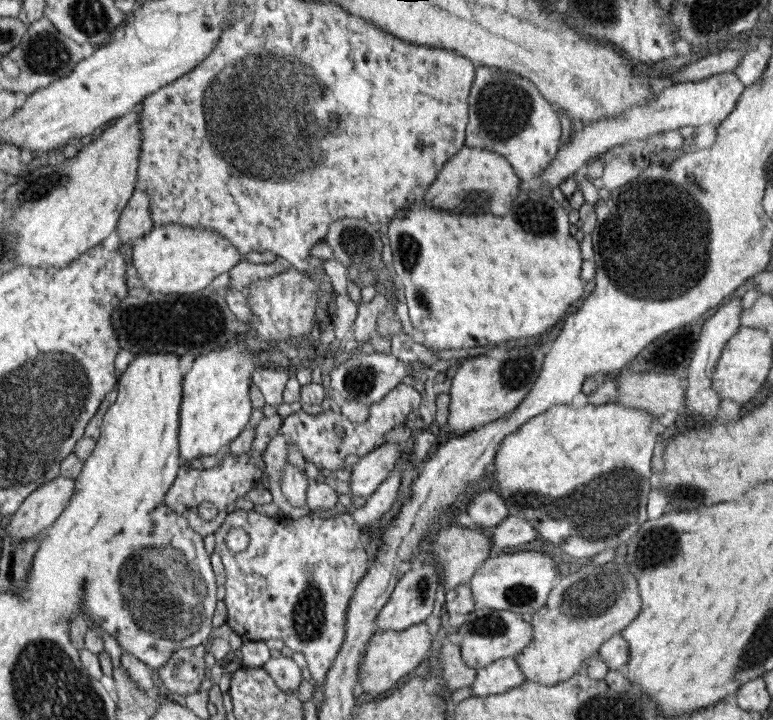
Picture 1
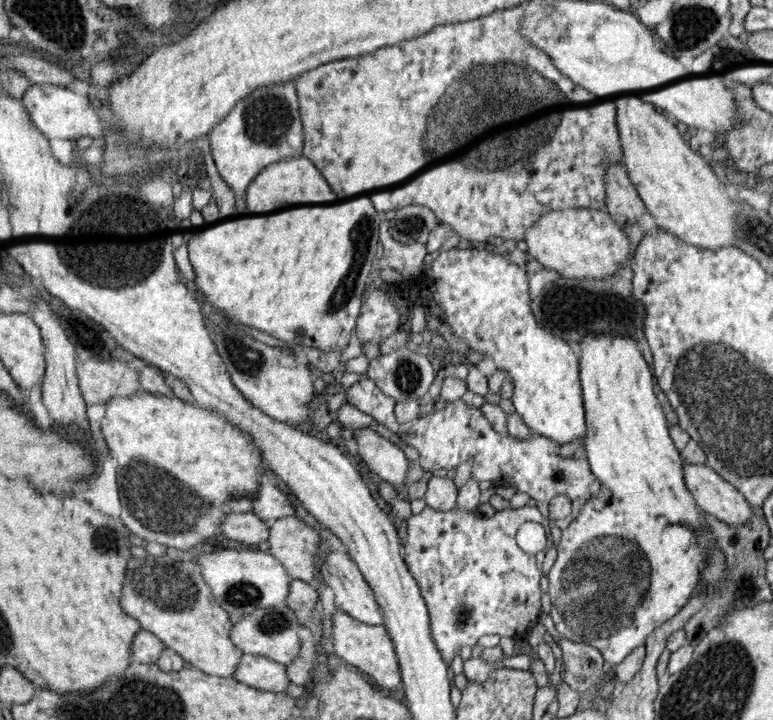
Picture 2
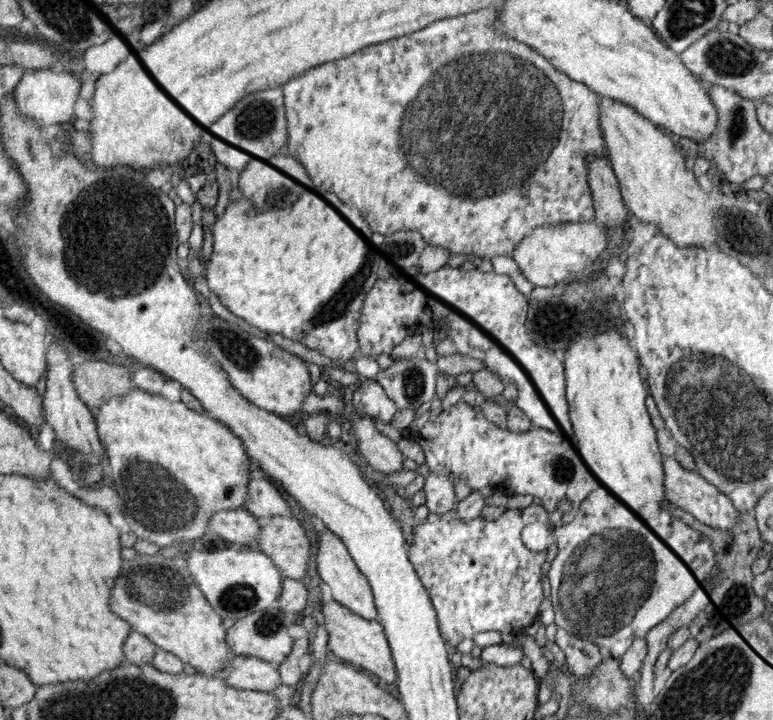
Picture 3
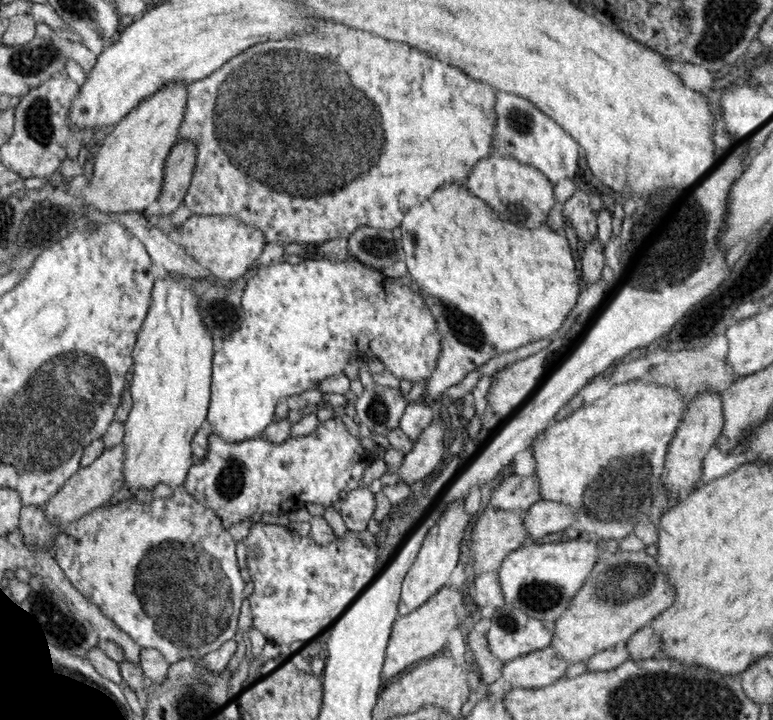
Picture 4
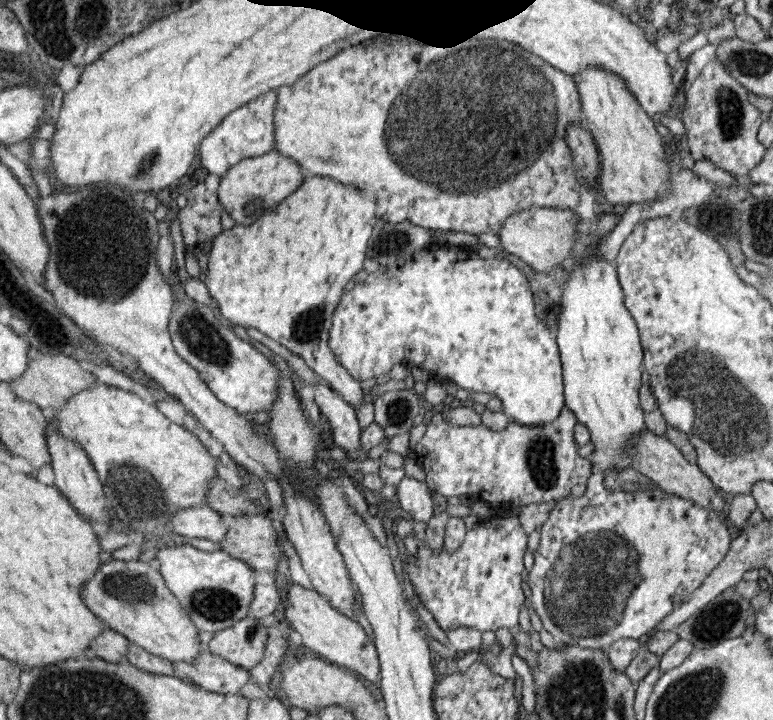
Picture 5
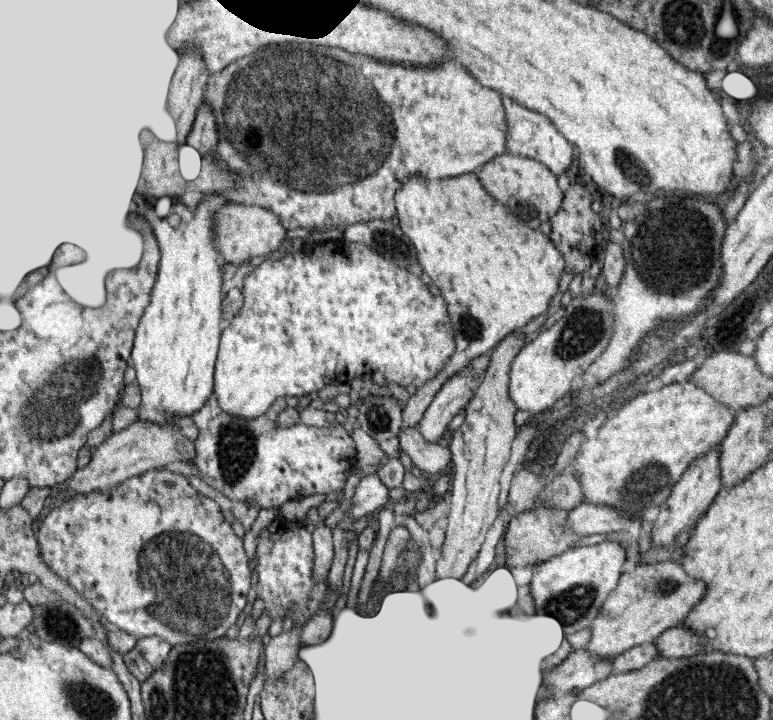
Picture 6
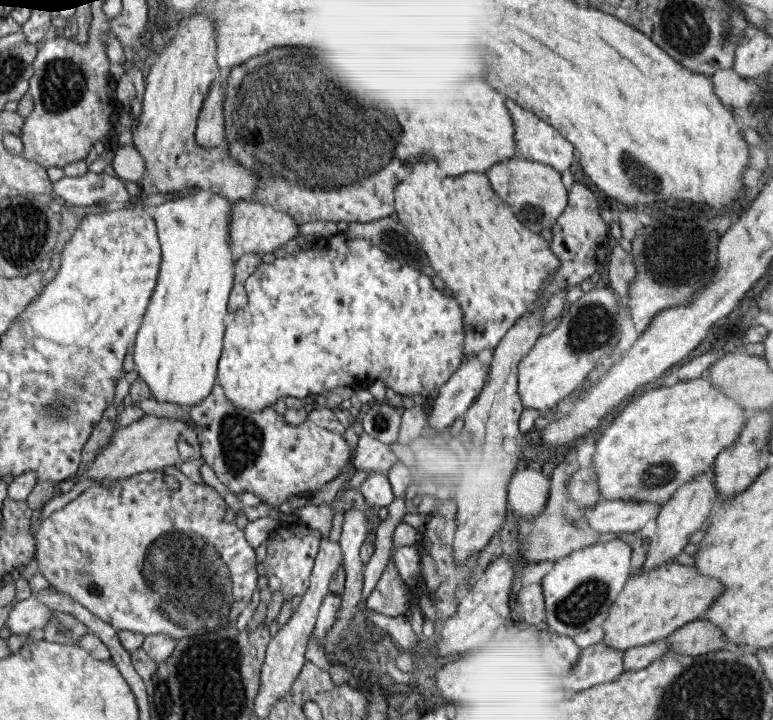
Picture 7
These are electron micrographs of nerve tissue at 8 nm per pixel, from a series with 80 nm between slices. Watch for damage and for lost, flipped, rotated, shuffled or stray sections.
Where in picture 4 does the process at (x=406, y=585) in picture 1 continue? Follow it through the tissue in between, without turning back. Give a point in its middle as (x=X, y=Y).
(x=440, y=552)

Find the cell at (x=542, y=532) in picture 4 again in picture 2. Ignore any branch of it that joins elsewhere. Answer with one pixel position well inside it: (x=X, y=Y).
(x=246, y=528)

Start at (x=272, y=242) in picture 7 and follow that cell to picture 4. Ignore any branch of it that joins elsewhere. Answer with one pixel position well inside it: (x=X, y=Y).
(x=224, y=245)

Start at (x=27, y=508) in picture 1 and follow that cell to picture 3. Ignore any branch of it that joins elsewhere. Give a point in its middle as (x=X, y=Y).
(x=684, y=489)

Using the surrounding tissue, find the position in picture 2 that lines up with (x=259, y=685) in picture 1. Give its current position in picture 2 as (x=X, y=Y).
(x=512, y=682)

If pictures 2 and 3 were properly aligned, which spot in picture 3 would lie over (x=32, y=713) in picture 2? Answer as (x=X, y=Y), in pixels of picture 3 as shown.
(x=34, y=716)

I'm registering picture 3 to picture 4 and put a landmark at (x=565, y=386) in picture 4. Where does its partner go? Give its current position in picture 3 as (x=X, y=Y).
(x=200, y=393)

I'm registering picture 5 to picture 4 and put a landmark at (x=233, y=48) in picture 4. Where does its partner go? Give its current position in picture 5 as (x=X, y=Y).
(x=543, y=45)

